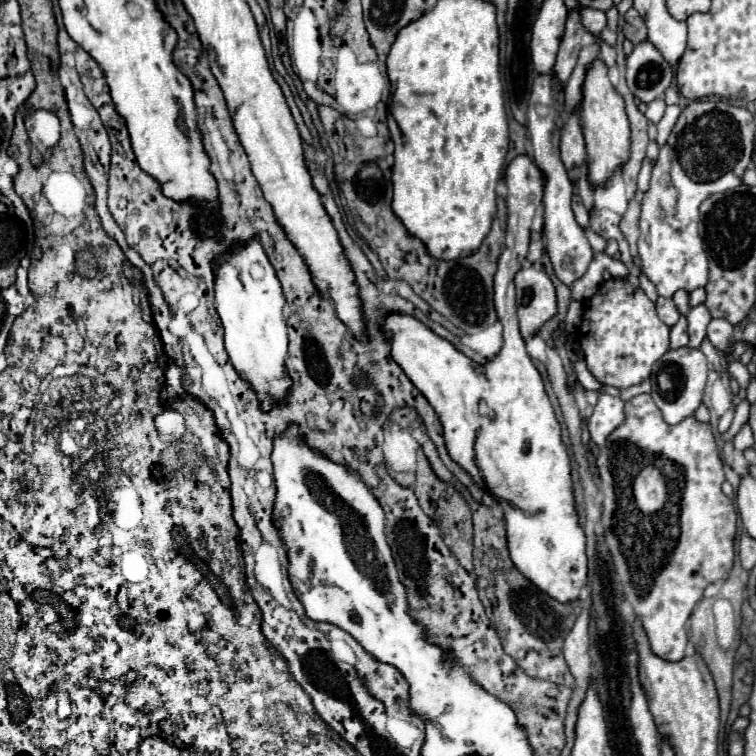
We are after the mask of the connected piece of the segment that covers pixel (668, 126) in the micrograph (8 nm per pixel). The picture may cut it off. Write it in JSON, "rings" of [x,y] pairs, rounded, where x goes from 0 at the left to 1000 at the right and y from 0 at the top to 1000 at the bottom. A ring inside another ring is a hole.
{"rings":[[[881,140],[881,148],[878,148],[876,159],[870,161],[870,183],[868,183],[868,188],[873,193],[881,190],[881,180],[886,180],[897,153],[899,153],[899,140]]]}

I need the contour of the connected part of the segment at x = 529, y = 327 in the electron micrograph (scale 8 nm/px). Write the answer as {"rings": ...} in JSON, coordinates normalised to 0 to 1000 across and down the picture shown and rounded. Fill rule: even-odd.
{"rings":[[[690,354],[683,365],[683,397],[690,447],[701,447],[735,415],[735,384],[720,357]]]}

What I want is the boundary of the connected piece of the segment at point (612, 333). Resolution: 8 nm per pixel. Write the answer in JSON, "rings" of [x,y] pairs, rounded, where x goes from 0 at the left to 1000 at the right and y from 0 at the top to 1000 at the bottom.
{"rings":[[[831,362],[828,368],[802,370],[775,399],[765,452],[778,489],[796,511],[831,513],[852,505],[860,497],[865,479],[884,466],[884,442],[886,434],[870,421],[865,399],[860,399],[844,378],[844,368]]]}

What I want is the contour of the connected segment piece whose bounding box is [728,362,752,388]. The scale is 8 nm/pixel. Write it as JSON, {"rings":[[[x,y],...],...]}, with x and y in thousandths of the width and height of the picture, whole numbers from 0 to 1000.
{"rings":[[[966,479],[966,487],[963,487],[963,492],[976,503],[976,500],[984,500],[984,503],[976,503],[976,508],[979,508],[979,513],[987,513],[989,508],[992,508],[992,503],[995,503],[995,497],[992,497],[992,492],[989,492],[989,487],[984,484],[984,481],[979,481],[979,479]]]}

